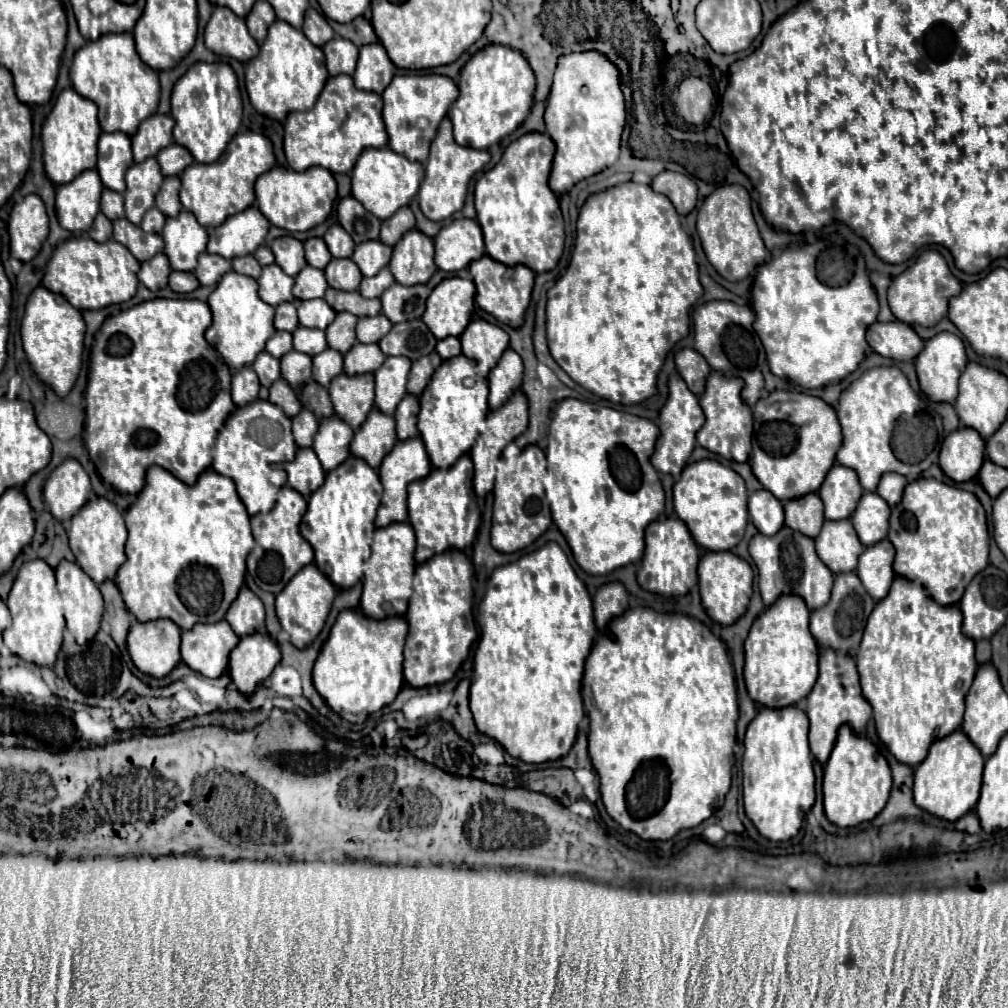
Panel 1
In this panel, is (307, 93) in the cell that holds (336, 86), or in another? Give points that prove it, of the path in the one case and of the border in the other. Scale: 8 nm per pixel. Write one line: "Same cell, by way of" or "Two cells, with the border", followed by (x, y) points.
Two cells, with the border (283, 122), (291, 111), (308, 111), (312, 109), (330, 76)

